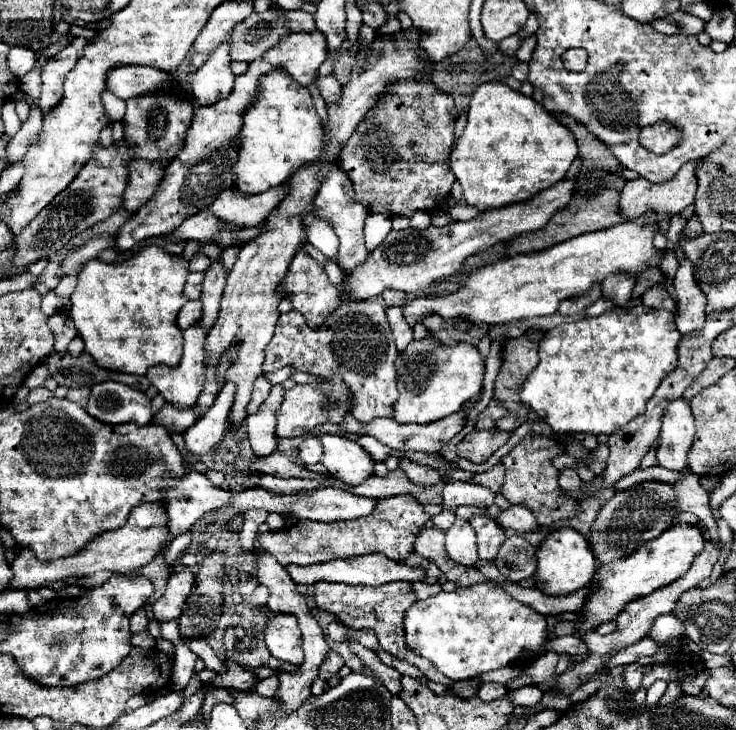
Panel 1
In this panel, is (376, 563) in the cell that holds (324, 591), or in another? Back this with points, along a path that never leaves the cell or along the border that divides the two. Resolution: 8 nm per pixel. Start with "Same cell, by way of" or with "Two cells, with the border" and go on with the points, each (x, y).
Two cells, with the border (313, 585), (315, 582), (318, 581), (342, 582), (350, 585), (370, 587), (382, 586), (386, 583), (396, 581), (407, 581), (413, 583)

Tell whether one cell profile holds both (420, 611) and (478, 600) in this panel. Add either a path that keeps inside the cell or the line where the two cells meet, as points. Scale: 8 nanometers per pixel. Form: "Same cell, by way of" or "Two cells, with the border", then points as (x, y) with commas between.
Same cell, by way of (467, 598)

